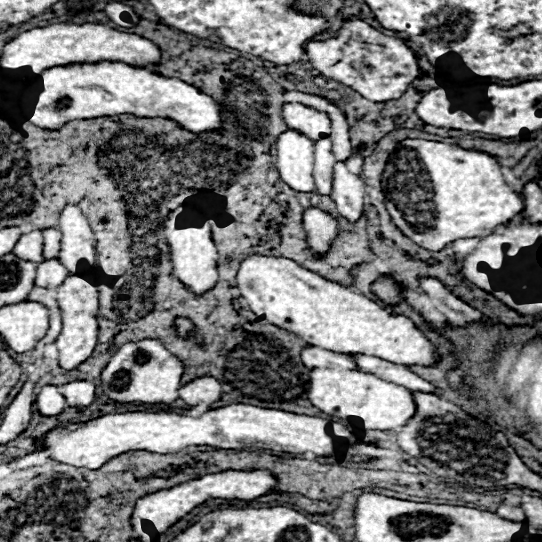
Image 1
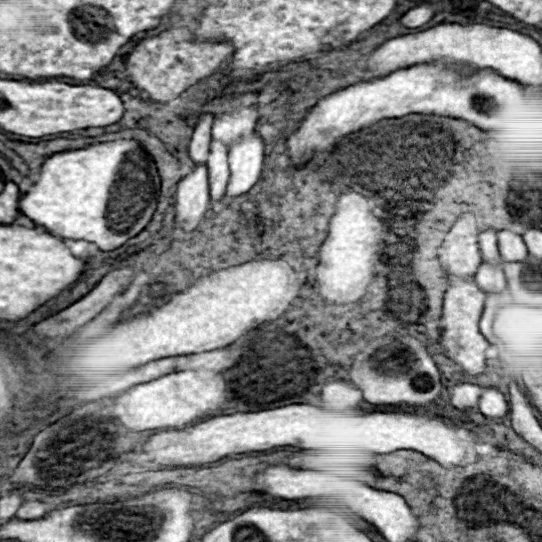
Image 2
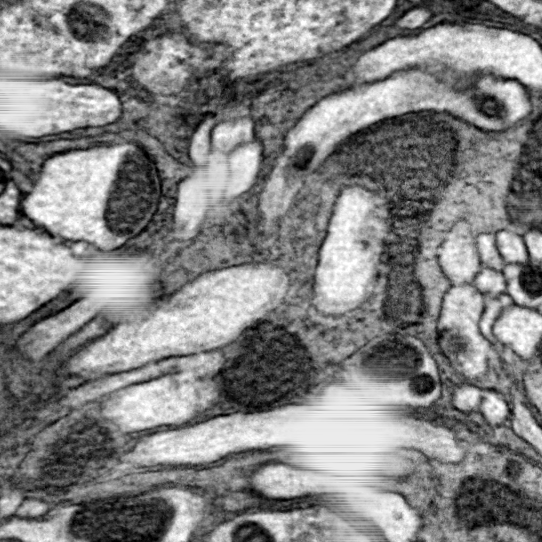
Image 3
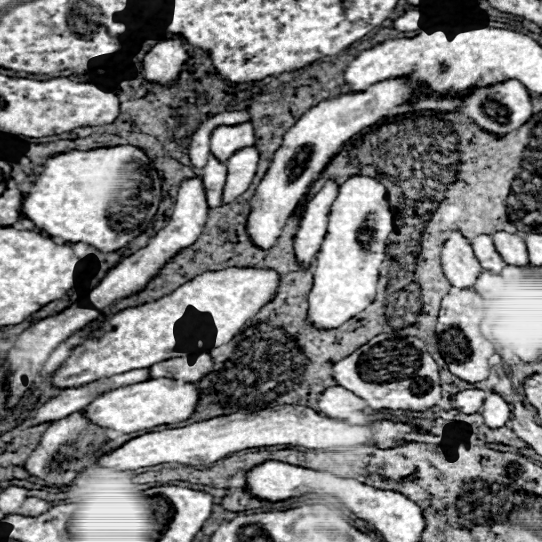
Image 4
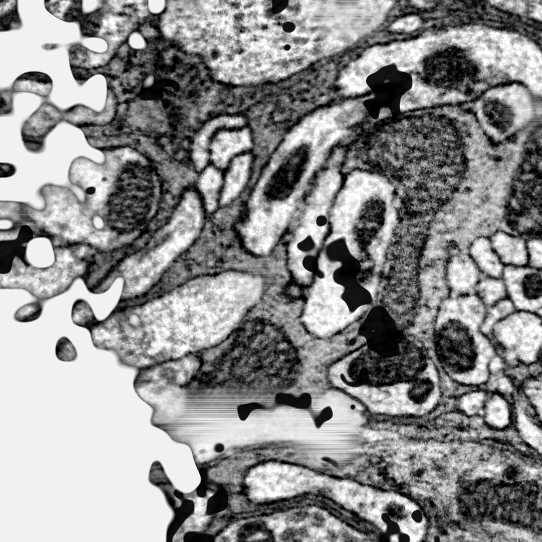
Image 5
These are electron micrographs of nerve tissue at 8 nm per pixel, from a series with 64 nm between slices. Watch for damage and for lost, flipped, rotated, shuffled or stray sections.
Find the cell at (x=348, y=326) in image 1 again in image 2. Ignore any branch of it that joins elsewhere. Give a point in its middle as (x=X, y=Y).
(x=215, y=311)

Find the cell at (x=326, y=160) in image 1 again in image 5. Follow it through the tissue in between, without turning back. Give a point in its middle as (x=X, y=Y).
(x=208, y=187)

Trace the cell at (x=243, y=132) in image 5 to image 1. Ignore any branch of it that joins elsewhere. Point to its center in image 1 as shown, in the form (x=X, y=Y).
(x=314, y=124)

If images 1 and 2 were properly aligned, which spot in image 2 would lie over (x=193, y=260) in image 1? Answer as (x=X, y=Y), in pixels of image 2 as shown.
(x=348, y=260)

